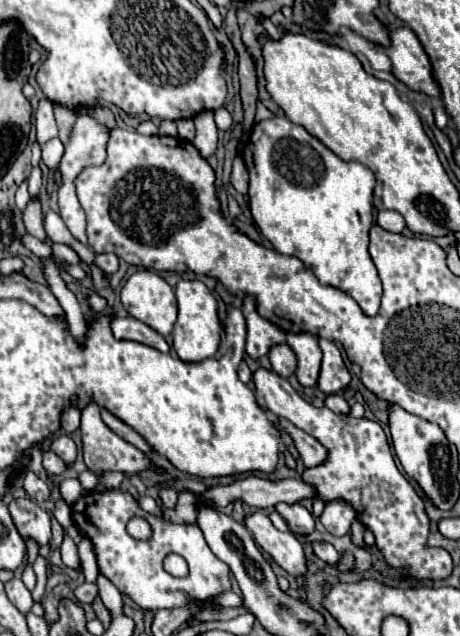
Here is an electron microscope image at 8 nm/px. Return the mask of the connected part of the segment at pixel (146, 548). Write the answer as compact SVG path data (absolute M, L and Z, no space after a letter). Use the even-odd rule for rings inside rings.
M105 490L105 492L89 492L85 498L85 508L71 508L73 522L83 534L93 542L99 570L121 590L121 594L131 596L145 610L159 608L183 608L193 600L199 606L217 608L215 598L221 592L231 590L229 568L221 562L211 548L207 546L203 532L197 524L169 524L163 518L157 518L139 510L133 496L123 494L121 490ZM133 518L145 518L153 530L149 540L137 540L127 532L127 522ZM167 554L179 554L189 564L189 574L185 578L175 578L163 570L163 558Z

